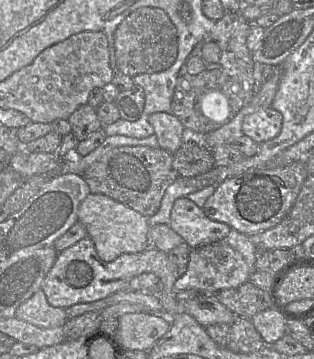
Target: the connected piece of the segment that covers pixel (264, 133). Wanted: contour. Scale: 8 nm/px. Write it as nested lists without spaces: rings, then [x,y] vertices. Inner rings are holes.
[[[262,107],[245,116],[243,133],[252,140],[261,144],[279,135],[282,128],[282,114],[270,107]]]

